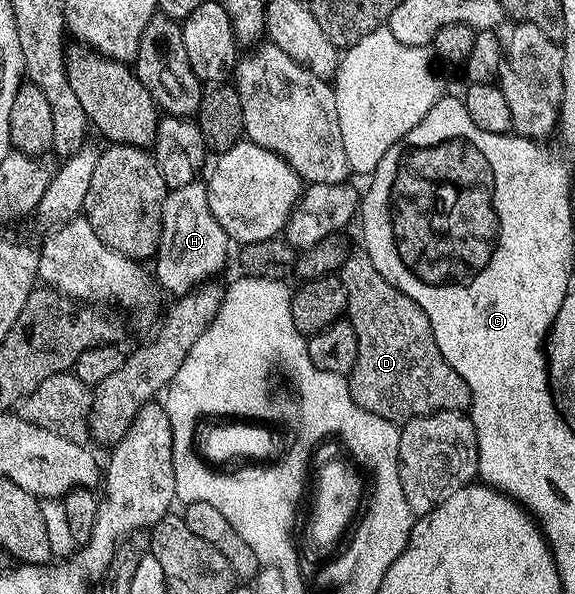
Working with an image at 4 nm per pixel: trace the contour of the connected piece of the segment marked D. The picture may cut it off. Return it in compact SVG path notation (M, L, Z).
M358 248L344 260L340 277L348 292L345 317L356 328L358 355L348 375L352 400L368 412L395 424L419 414L441 410L465 411L470 405L468 384L440 356L428 316L404 292L400 292L372 264L365 249Z

